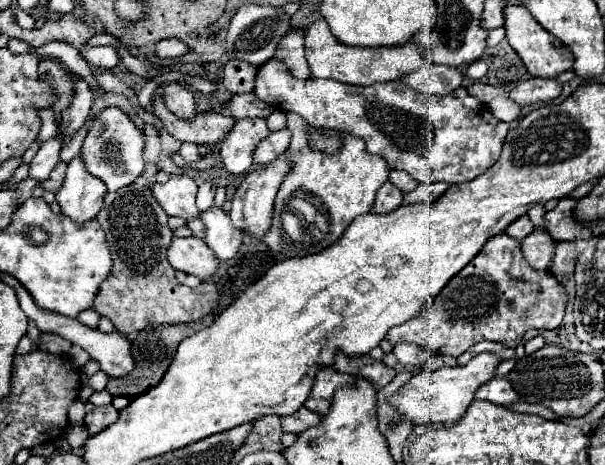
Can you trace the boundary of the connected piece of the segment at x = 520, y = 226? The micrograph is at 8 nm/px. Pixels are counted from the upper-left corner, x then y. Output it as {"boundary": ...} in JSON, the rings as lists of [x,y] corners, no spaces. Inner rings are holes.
{"boundary":[[[524,215],[524,217],[520,217],[518,221],[514,221],[514,225],[508,225],[506,233],[508,233],[510,237],[514,237],[514,239],[522,241],[522,239],[524,239],[526,235],[530,235],[534,229],[536,229],[536,227],[534,227],[534,225],[532,225],[532,221],[528,219],[528,215]]]}

